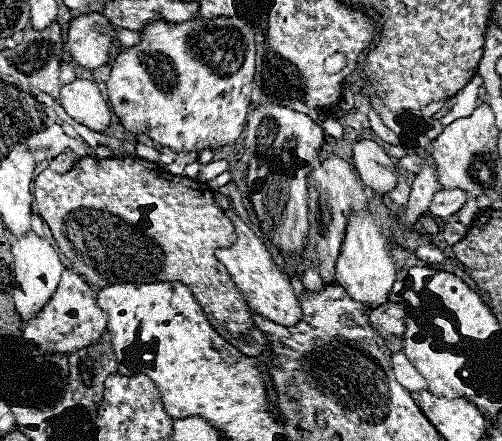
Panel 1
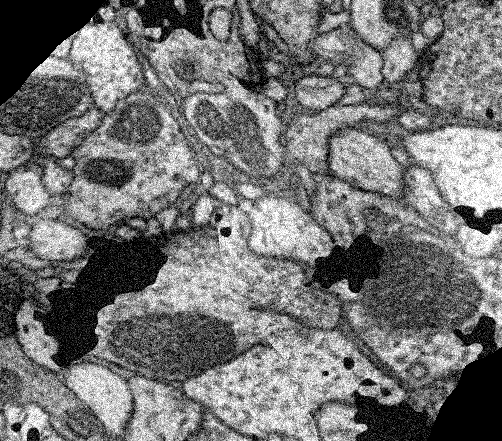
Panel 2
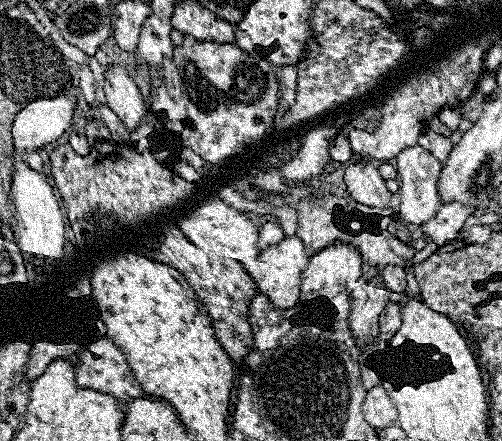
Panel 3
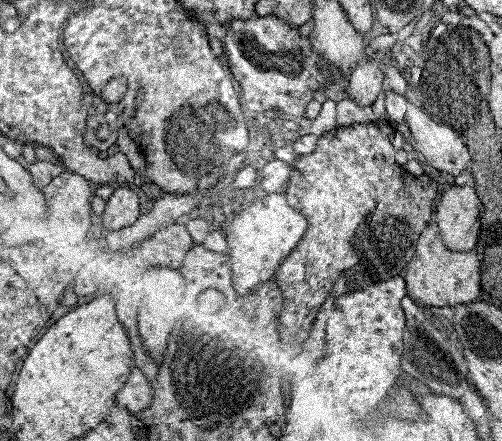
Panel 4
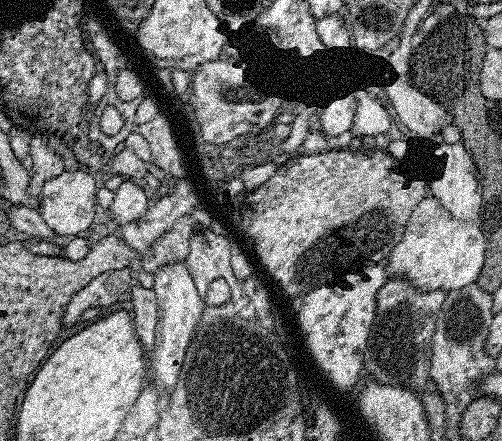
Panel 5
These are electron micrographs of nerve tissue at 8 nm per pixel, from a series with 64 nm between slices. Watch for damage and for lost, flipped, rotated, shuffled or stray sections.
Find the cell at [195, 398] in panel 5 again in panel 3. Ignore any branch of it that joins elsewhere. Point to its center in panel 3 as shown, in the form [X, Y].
[321, 432]

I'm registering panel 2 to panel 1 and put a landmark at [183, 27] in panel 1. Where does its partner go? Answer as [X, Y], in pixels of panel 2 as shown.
[92, 131]

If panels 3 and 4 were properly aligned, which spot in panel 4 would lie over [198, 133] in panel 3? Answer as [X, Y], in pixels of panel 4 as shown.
[303, 93]

